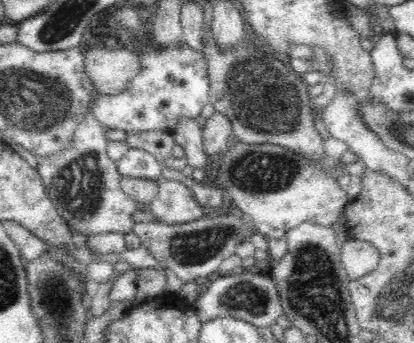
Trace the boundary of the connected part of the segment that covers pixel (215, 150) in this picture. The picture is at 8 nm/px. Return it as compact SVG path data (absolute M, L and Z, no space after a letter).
M215 113L206 118L202 127L203 151L211 158L218 156L228 150L227 142L233 132L233 127L229 119L221 113Z

